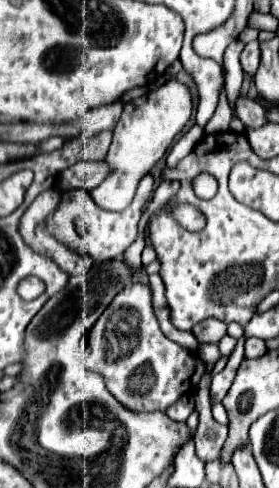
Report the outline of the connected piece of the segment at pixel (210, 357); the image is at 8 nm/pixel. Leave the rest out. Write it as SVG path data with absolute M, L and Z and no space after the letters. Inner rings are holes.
M200 344L198 348L198 354L204 362L216 362L220 358L220 352L218 352L218 344Z

